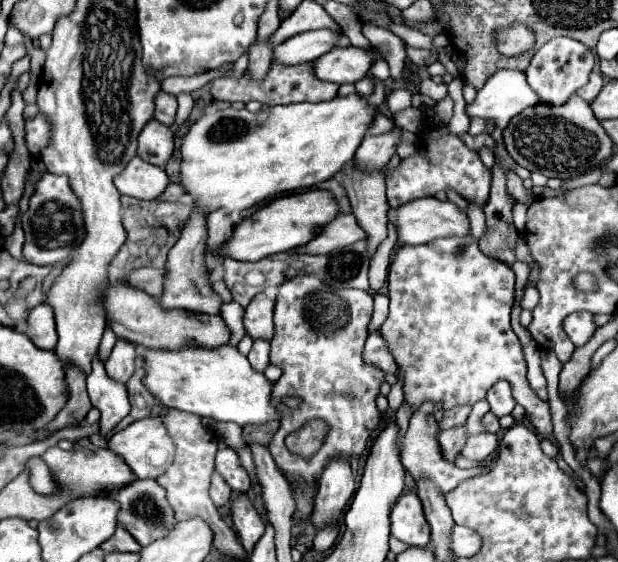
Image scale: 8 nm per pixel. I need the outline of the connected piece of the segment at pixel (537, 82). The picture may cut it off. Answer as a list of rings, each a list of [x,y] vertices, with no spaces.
[[[555,38],[547,42],[531,60],[529,68],[525,70],[529,86],[537,92],[541,104],[551,104],[551,106],[561,106],[565,104],[581,86],[589,82],[589,74],[595,66],[595,56],[593,52],[583,46],[577,40],[571,38]]]

